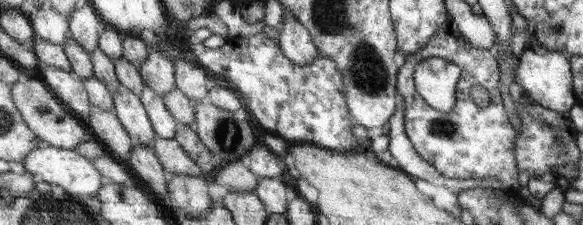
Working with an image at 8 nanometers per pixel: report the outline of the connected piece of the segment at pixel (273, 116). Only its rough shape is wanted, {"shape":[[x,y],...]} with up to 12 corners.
{"shape":[[262,31],[209,48],[244,111],[287,143],[351,152],[333,58],[298,65]]}

